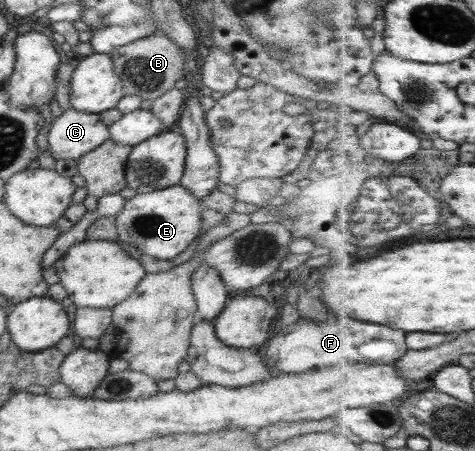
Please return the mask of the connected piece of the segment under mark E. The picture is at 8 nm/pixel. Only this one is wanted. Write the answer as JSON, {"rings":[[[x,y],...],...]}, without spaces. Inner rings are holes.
{"rings":[[[176,184],[125,199],[115,215],[117,241],[134,246],[144,255],[172,260],[182,253],[200,231],[201,202],[190,191]]]}

